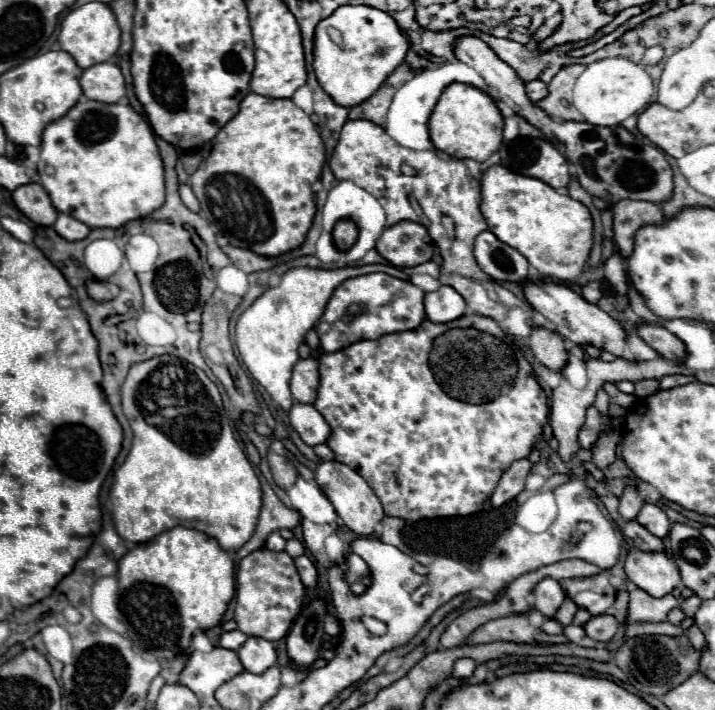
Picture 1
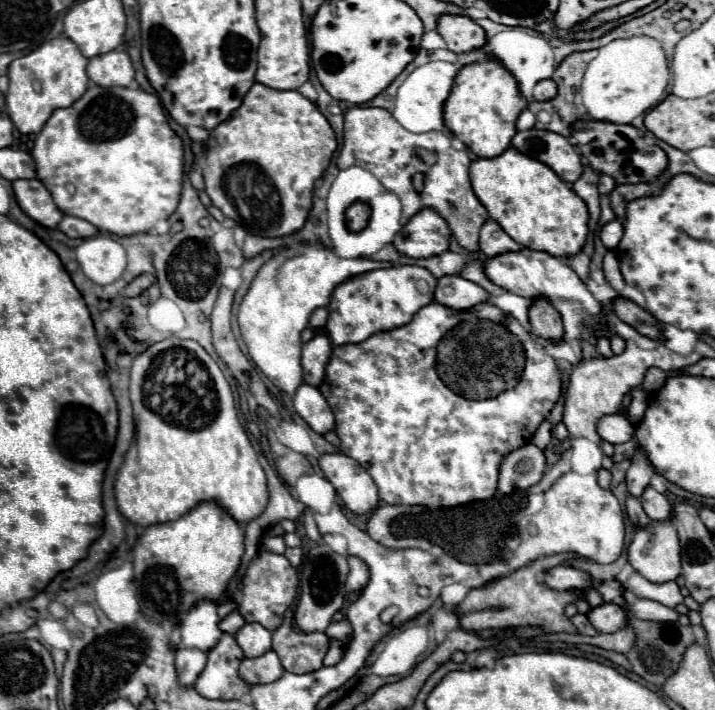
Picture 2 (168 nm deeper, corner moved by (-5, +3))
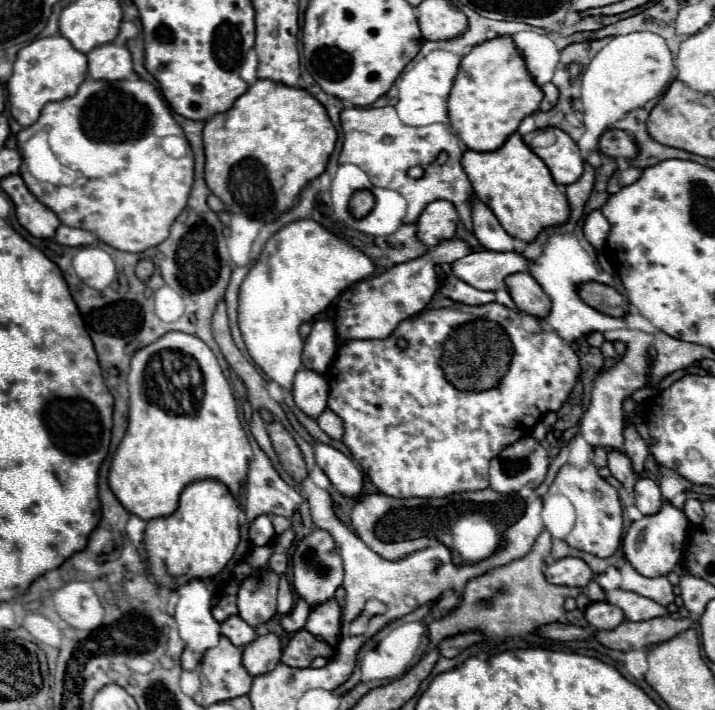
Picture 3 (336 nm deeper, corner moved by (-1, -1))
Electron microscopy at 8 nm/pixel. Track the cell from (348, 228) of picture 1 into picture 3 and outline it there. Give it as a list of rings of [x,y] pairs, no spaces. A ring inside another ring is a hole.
[[[357,191],[353,197],[351,197],[351,203],[349,203],[349,211],[355,219],[363,219],[369,215],[369,211],[373,209],[375,205],[375,199],[371,195],[371,191]]]

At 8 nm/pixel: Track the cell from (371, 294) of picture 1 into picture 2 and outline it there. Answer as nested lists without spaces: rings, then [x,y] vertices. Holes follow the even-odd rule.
[[[395,265],[389,269],[369,271],[341,283],[329,303],[329,321],[325,325],[327,335],[333,345],[361,343],[367,337],[391,331],[393,327],[403,327],[413,319],[413,315],[433,301],[437,279],[423,267],[417,265]]]

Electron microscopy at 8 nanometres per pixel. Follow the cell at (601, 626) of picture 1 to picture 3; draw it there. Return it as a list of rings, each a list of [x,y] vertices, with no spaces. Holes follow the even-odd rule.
[[[601,601],[601,603],[591,603],[585,609],[585,619],[589,621],[591,627],[595,627],[599,631],[601,629],[611,631],[611,629],[615,629],[617,625],[621,625],[625,621],[625,615],[621,615],[619,607],[613,607],[611,603]]]

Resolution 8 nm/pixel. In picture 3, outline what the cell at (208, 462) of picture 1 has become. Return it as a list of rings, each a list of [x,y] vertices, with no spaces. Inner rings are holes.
[[[171,331],[165,333],[155,343],[139,349],[131,359],[131,369],[127,375],[129,385],[129,427],[117,447],[109,469],[109,487],[119,499],[119,503],[143,521],[169,517],[179,505],[181,491],[203,479],[215,479],[223,483],[229,493],[241,501],[241,487],[247,481],[249,463],[253,451],[249,439],[239,423],[237,405],[231,387],[211,353],[211,349],[197,337]]]

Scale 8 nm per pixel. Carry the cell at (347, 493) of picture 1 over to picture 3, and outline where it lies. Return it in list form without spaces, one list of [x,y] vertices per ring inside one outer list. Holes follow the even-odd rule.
[[[315,443],[315,461],[343,497],[359,497],[363,493],[361,469],[341,451],[323,443]]]

